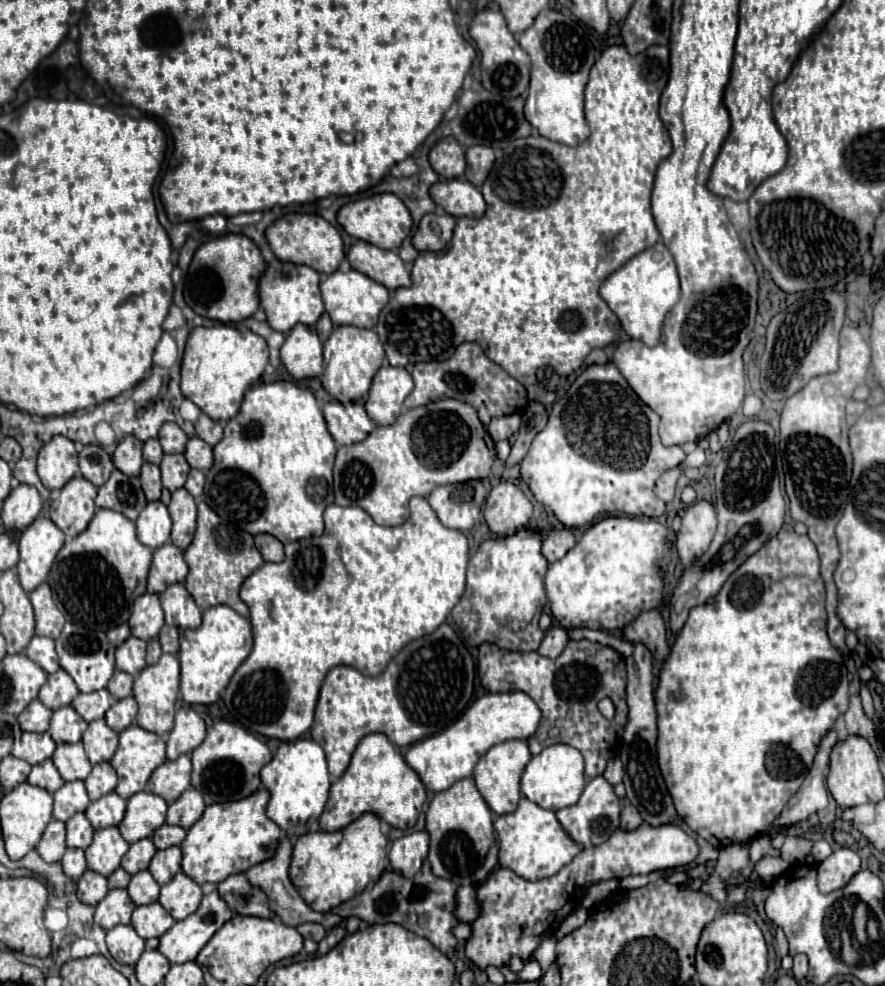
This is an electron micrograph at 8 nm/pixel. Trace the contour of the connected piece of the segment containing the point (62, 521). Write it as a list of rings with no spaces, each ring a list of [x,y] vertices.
[[[74,476],[60,492],[60,496],[50,504],[52,522],[66,534],[78,536],[90,524],[96,506],[96,486],[82,476]]]

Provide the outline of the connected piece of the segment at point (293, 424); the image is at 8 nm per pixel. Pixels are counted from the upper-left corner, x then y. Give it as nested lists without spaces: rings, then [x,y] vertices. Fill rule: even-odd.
[[[272,382],[252,386],[240,406],[240,414],[228,420],[224,438],[214,446],[214,466],[206,472],[204,502],[220,514],[234,518],[236,526],[250,534],[268,532],[284,545],[300,538],[320,536],[324,532],[322,512],[334,502],[332,466],[336,442],[330,436],[322,410],[310,390],[298,388],[292,382]]]

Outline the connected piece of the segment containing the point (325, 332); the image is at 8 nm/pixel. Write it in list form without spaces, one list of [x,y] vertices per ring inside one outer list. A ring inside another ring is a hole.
[[[324,312],[324,314],[320,316],[320,320],[316,322],[316,332],[318,332],[318,336],[320,336],[320,340],[322,340],[322,342],[326,342],[326,340],[328,340],[328,336],[332,334],[332,328],[334,328],[334,324],[332,324],[330,316]]]

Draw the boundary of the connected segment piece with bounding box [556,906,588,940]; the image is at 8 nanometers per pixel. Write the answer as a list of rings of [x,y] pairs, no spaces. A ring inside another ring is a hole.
[[[580,906],[578,910],[574,910],[574,912],[560,924],[560,928],[556,930],[556,938],[562,940],[562,938],[564,938],[566,934],[570,934],[572,930],[580,928],[580,926],[586,922],[586,916],[588,916],[588,910],[586,910],[584,906]]]

